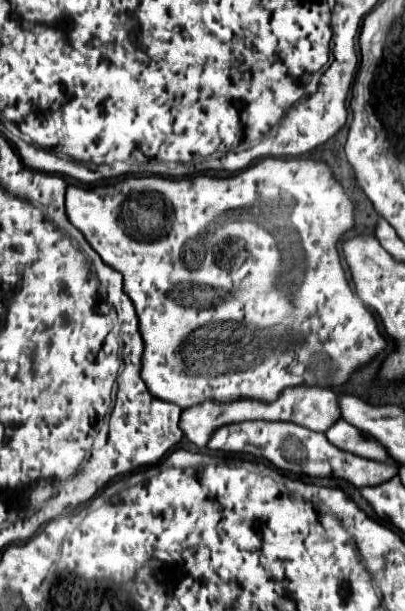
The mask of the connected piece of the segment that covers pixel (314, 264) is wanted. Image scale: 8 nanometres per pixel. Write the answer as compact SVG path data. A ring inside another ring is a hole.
M266 157L236 177L198 175L173 179L159 175L131 175L114 185L70 185L66 189L66 215L70 223L82 231L86 241L106 261L106 265L124 275L124 291L136 307L144 339L142 379L148 391L154 397L176 403L182 409L206 399L234 401L252 397L274 401L282 389L298 385L298 379L294 379L294 383L276 385L262 383L262 379L250 379L250 375L238 375L232 359L244 359L244 365L256 361L256 365L262 365L262 373L306 373L302 385L336 387L346 383L350 373L386 347L384 337L378 333L374 315L352 293L336 251L340 235L354 225L352 209L352 201L344 193L342 185L332 177L328 165L312 159ZM132 199L160 209L164 213L164 227L156 233L140 235L140 221L132 209ZM276 201L284 201L284 231L266 223L266 215L260 213L264 203ZM124 209L134 217L136 227L124 221ZM204 341L212 343L206 345L208 349L214 349L212 353L226 345L232 351L232 359L216 355L210 357L204 349ZM200 359L200 373L218 375L218 379L198 379L198 375L194 375L192 365Z

